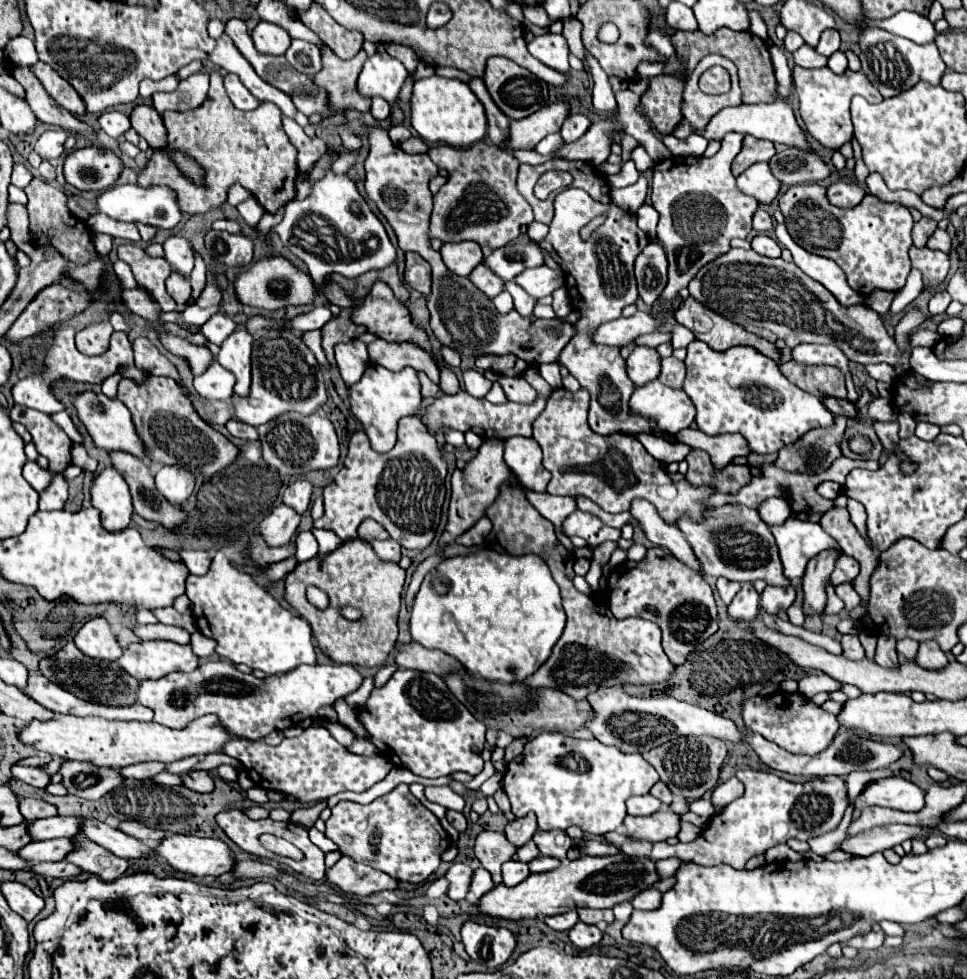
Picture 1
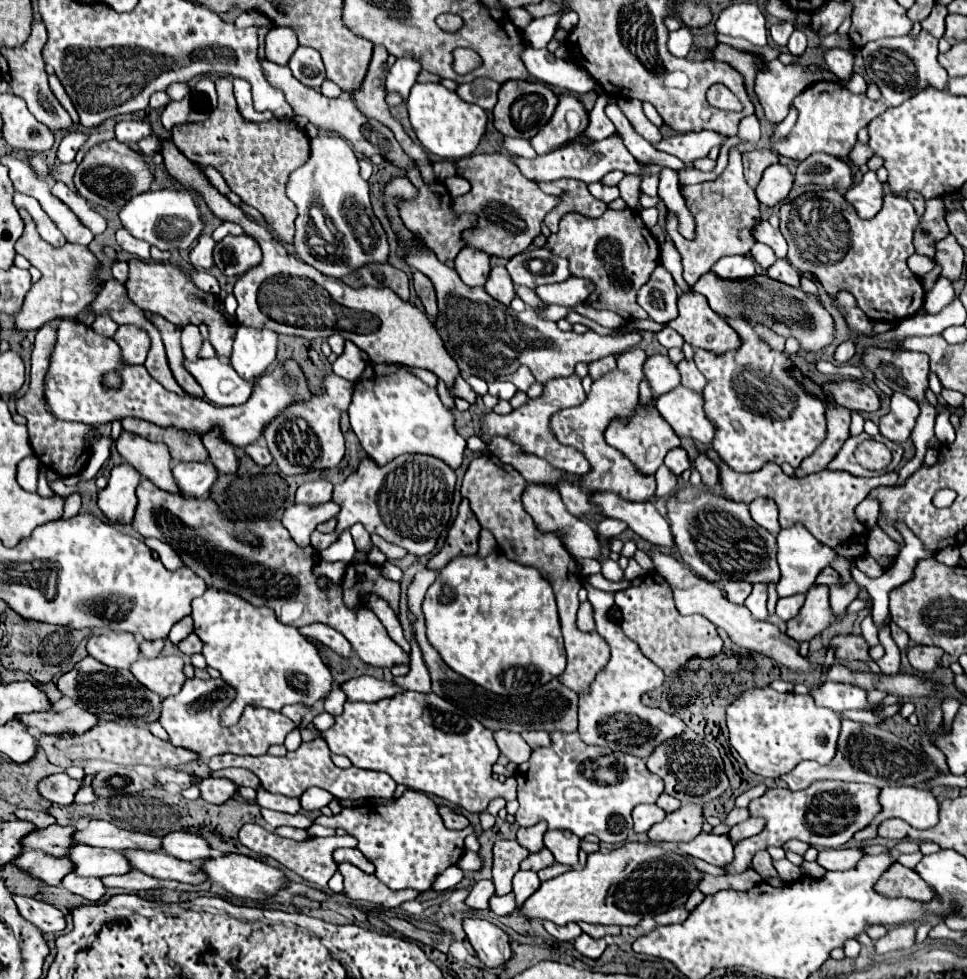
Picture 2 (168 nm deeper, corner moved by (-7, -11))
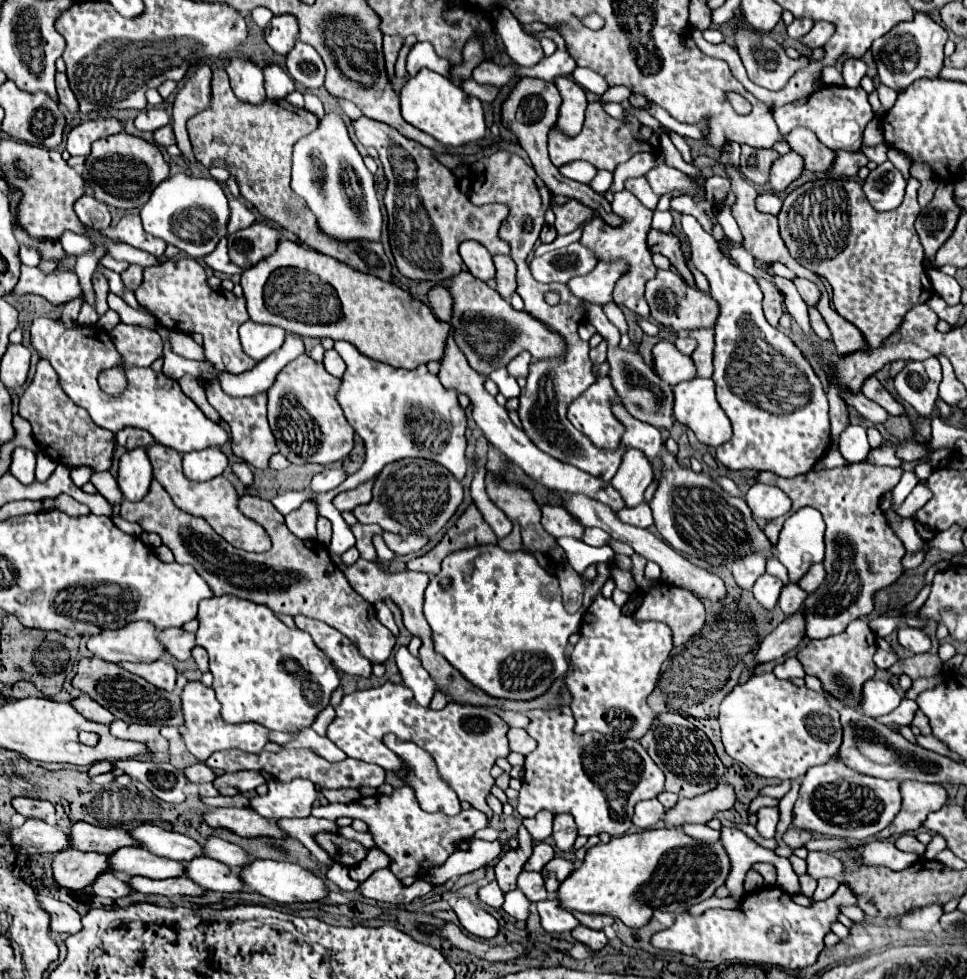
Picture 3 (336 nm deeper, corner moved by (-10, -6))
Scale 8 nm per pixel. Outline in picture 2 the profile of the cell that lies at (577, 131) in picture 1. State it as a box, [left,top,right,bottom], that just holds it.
[585,94,615,140]

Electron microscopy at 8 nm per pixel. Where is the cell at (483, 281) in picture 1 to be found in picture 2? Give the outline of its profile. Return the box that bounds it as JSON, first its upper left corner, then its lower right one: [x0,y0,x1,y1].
[485,266,515,306]

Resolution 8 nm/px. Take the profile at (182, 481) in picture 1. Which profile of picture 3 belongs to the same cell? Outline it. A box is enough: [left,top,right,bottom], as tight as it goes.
[182,447,228,481]

